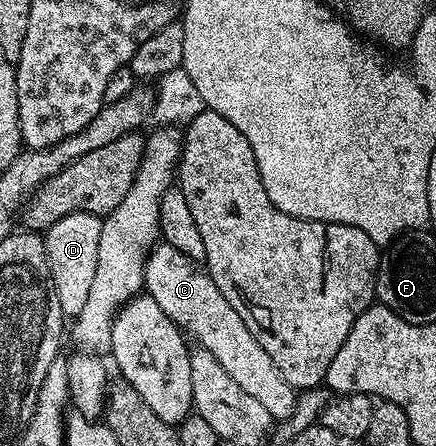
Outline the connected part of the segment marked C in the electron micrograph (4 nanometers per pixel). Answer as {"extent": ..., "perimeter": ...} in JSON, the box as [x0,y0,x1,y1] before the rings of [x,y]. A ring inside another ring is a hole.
{"extent":[143,241,297,421],"perimeter":[[[160,241],[152,247],[151,253],[147,257],[143,286],[146,294],[151,295],[153,301],[157,301],[157,305],[161,305],[161,309],[165,309],[167,316],[180,329],[186,332],[192,340],[195,338],[194,342],[198,346],[213,353],[213,357],[217,357],[218,363],[225,368],[225,373],[229,373],[229,377],[233,377],[233,381],[237,381],[237,385],[241,385],[241,389],[245,389],[245,393],[250,393],[270,413],[272,420],[282,421],[290,417],[297,398],[296,388],[291,387],[289,381],[285,381],[285,377],[281,377],[281,369],[277,369],[277,365],[273,365],[273,361],[269,358],[269,353],[265,353],[265,349],[261,349],[261,341],[257,341],[257,337],[253,337],[253,333],[249,333],[249,325],[245,325],[245,321],[241,321],[237,309],[233,309],[233,305],[229,305],[229,301],[225,301],[221,289],[217,289],[217,285],[213,285],[210,275],[200,264],[185,257],[185,253],[181,253],[181,249],[173,249],[173,245]]]}

